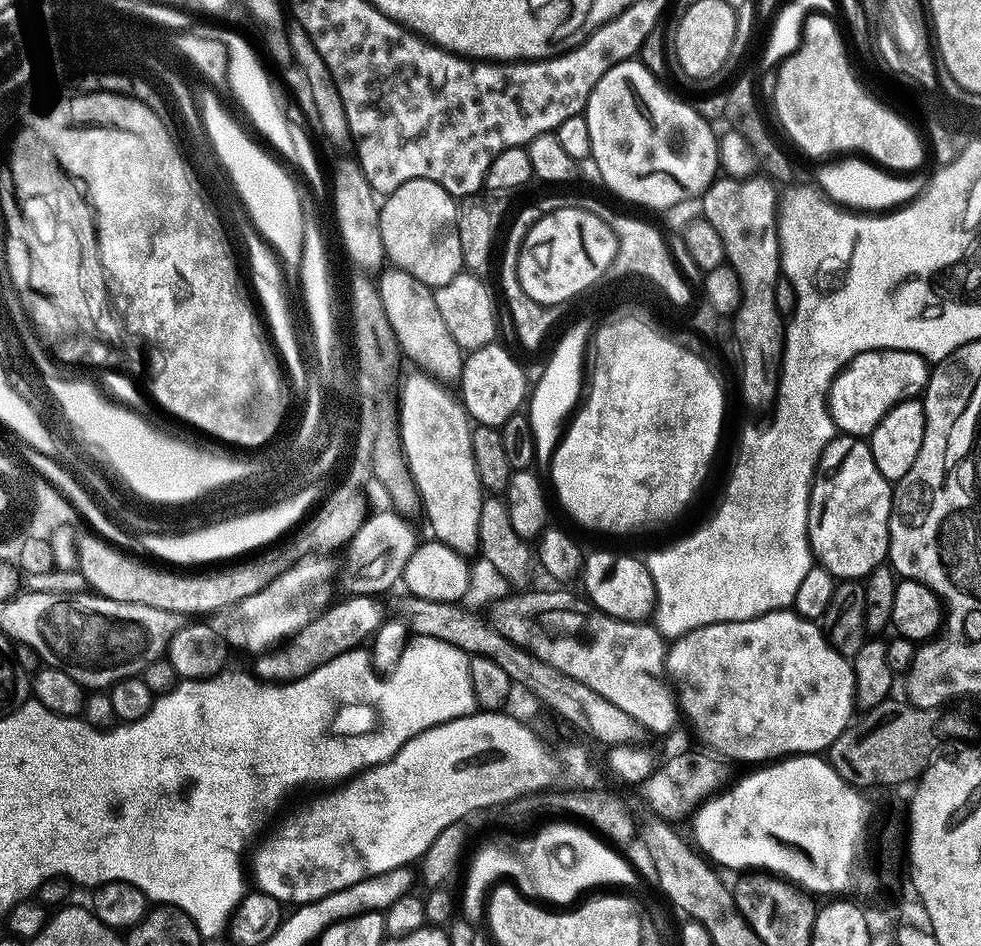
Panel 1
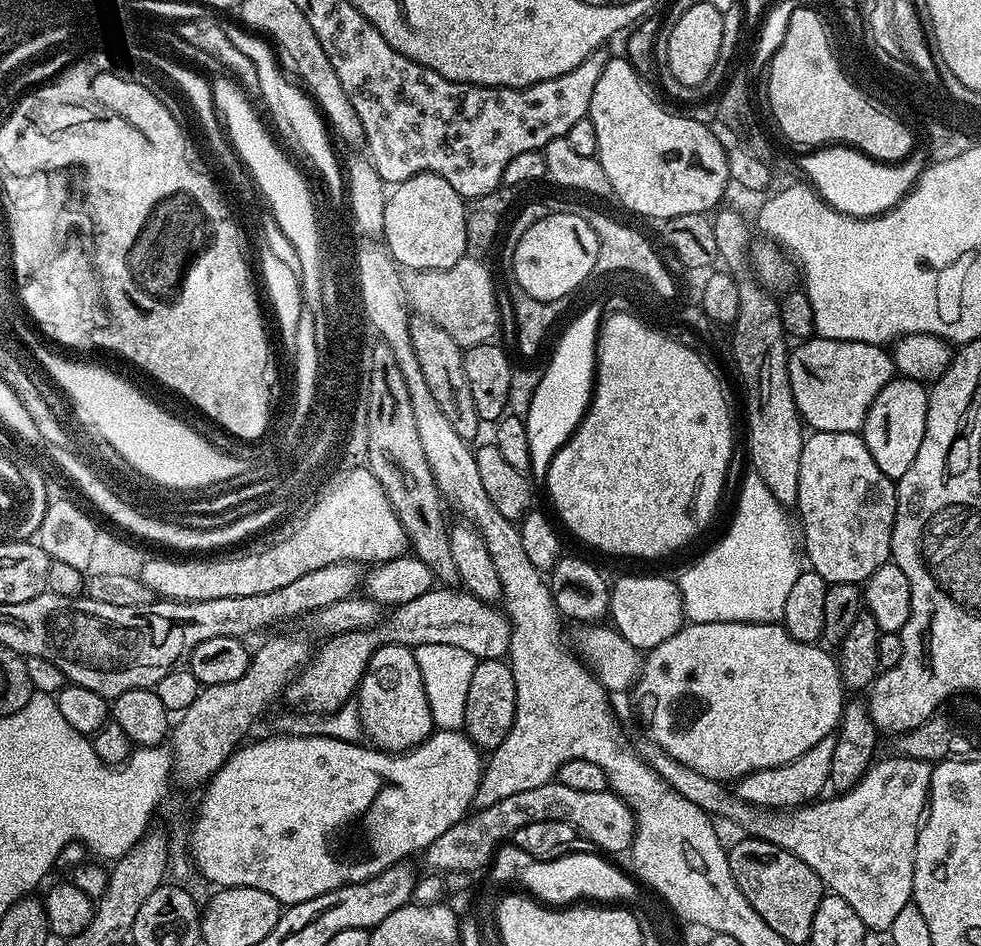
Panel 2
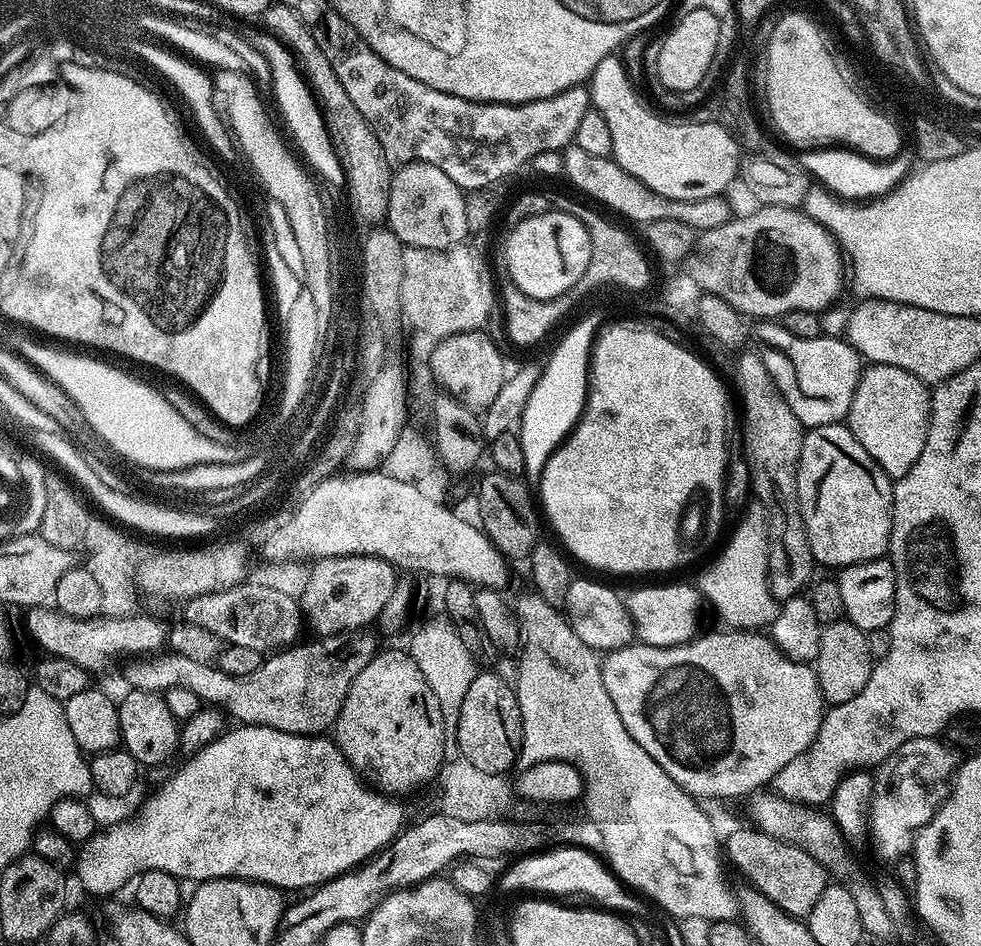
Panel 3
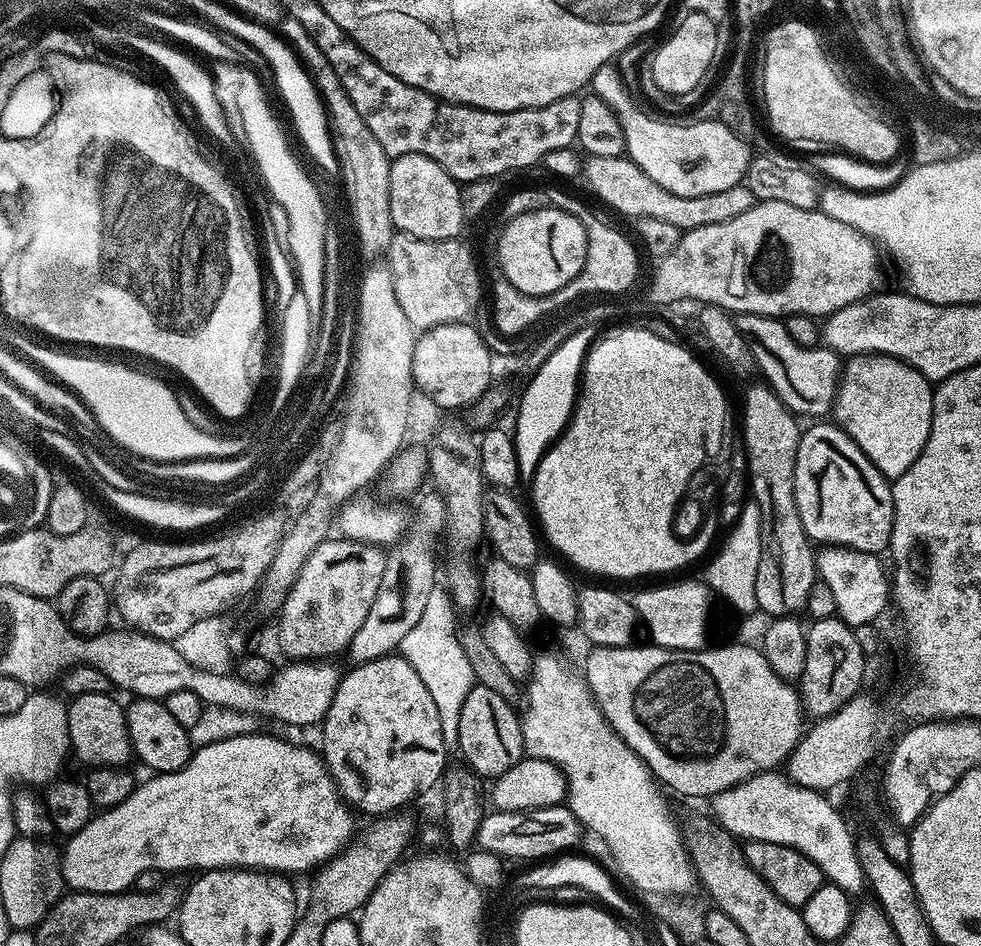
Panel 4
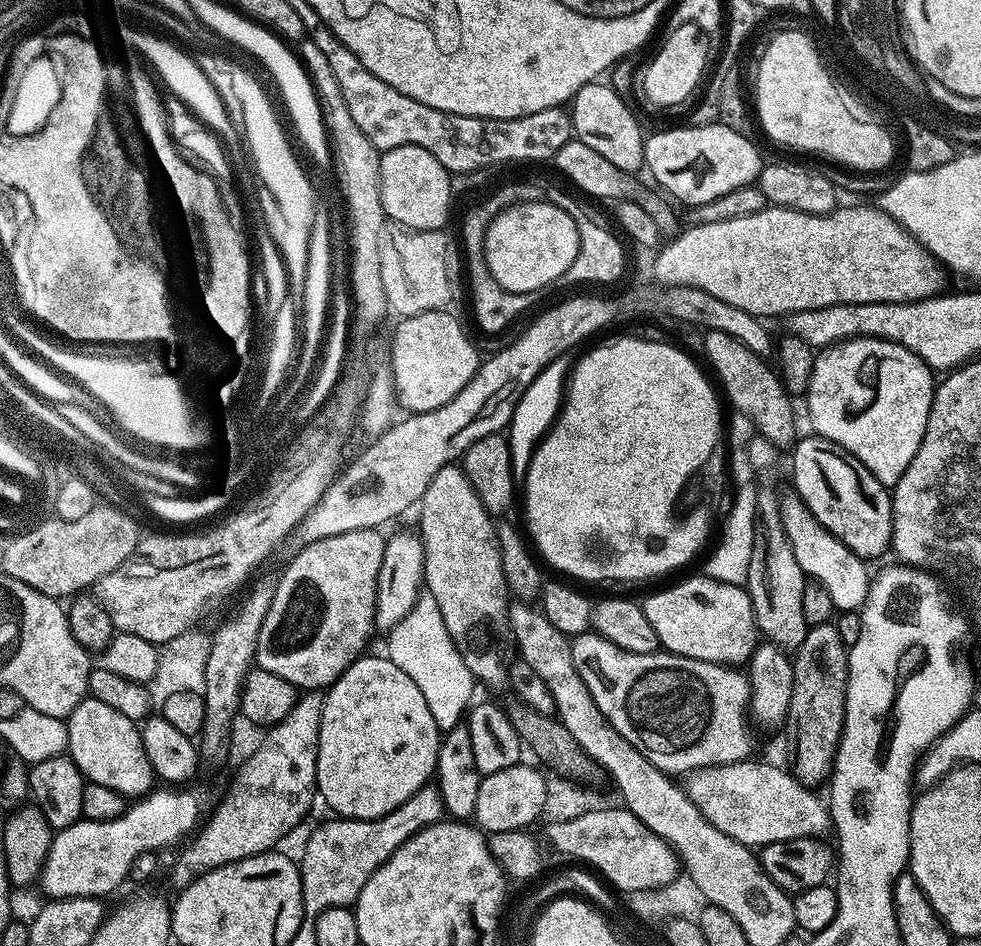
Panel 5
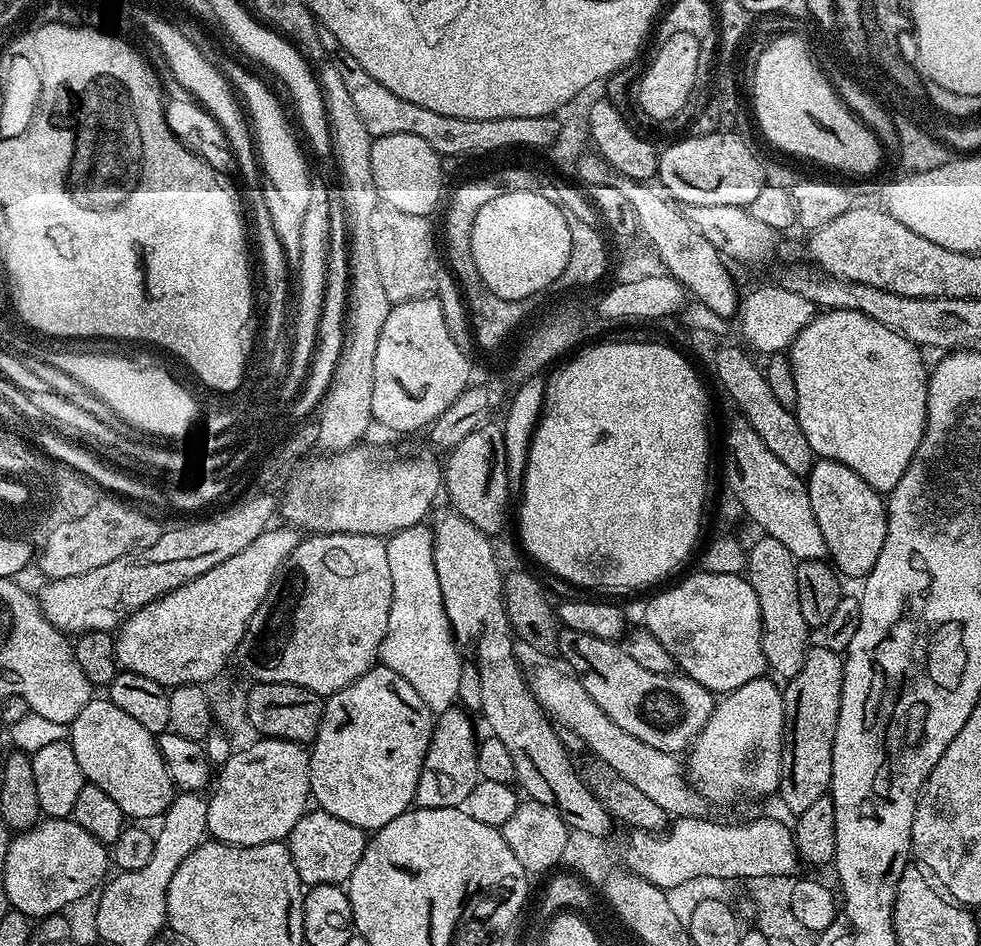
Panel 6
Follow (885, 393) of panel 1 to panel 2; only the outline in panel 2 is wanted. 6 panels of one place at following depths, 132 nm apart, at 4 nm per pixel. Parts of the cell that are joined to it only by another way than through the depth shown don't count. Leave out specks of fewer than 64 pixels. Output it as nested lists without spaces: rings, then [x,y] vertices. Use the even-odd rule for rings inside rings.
[[[811,338],[789,351],[788,373],[796,408],[809,429],[859,433],[874,398],[893,380],[894,365],[889,349],[879,344]]]

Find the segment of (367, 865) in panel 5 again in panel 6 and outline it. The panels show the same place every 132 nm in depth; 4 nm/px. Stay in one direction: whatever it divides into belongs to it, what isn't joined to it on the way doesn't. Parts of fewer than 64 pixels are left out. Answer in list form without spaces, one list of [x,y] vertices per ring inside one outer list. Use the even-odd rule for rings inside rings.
[[[453,706],[435,717],[432,737],[418,774],[418,786],[414,801],[417,808],[459,808],[466,802],[470,790],[479,782],[476,746],[478,735],[472,729],[473,717],[464,708]],[[308,810],[302,818],[298,818],[286,843],[290,850],[290,858],[294,858],[294,870],[298,870],[301,884],[343,885],[350,878],[350,874],[354,874],[358,858],[362,858],[366,832],[358,826],[350,826],[350,822],[342,822],[342,818],[334,818],[328,812]]]

